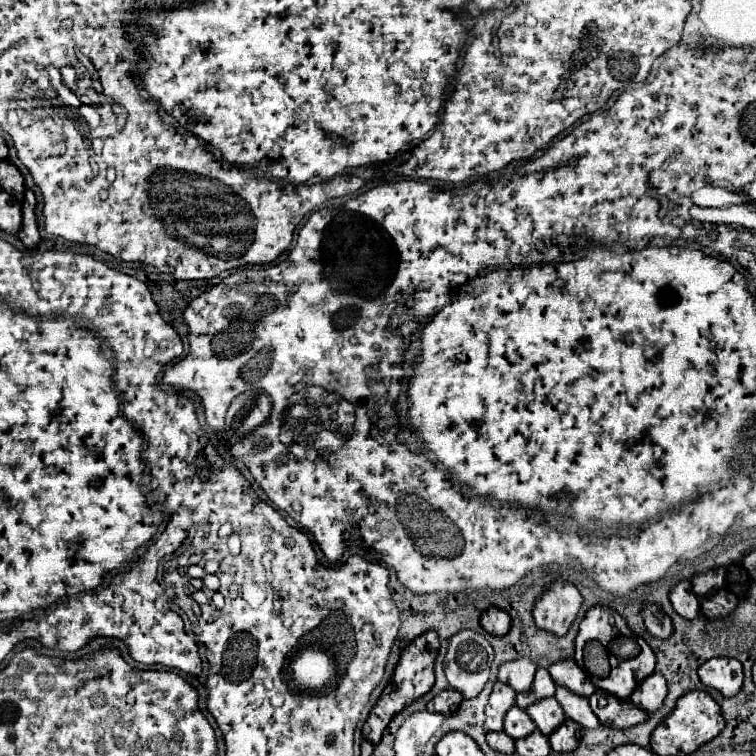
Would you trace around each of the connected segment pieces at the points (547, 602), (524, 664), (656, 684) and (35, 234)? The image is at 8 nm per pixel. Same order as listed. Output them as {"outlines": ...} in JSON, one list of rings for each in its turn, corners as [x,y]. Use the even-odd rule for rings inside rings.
{"outlines":[[[[555,579],[535,601],[533,617],[537,627],[563,637],[569,631],[581,601],[581,593],[575,585],[563,579]]],[[[521,657],[517,661],[507,661],[499,667],[499,681],[511,685],[517,693],[525,693],[533,683],[535,671],[537,663],[529,661],[527,657]]],[[[655,671],[649,677],[645,677],[645,681],[641,681],[637,685],[637,689],[629,697],[629,701],[633,705],[637,705],[639,709],[645,709],[647,713],[653,713],[663,705],[665,695],[667,695],[665,677],[661,677],[661,673]]],[[[31,189],[25,191],[25,199],[23,199],[21,213],[23,213],[23,221],[21,221],[21,229],[19,229],[17,237],[23,241],[25,247],[35,247],[35,245],[41,241],[41,237],[39,237],[39,231],[37,231],[35,195],[33,195]]]]}

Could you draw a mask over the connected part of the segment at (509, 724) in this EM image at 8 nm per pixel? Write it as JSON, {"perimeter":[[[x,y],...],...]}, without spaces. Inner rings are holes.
{"perimeter":[[[517,705],[505,715],[505,729],[503,729],[509,737],[513,739],[521,739],[521,737],[527,737],[535,731],[535,723],[533,719],[523,711],[519,709]]]}

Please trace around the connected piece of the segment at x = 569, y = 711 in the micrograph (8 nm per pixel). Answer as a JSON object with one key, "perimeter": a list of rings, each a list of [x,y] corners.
{"perimeter":[[[557,687],[555,699],[561,703],[561,707],[563,707],[563,711],[565,711],[565,715],[567,715],[569,719],[577,721],[577,723],[583,725],[585,729],[599,727],[599,721],[597,721],[597,717],[593,715],[587,697],[577,697],[577,695],[569,693],[569,689]]]}

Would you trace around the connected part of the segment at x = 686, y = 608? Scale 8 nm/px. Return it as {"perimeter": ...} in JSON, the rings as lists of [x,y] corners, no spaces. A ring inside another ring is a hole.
{"perimeter":[[[687,579],[679,581],[671,593],[669,593],[669,599],[671,599],[671,605],[673,609],[685,617],[685,619],[695,619],[699,615],[699,597],[693,593],[691,589],[691,583]]]}

